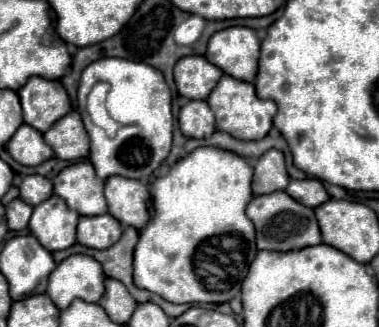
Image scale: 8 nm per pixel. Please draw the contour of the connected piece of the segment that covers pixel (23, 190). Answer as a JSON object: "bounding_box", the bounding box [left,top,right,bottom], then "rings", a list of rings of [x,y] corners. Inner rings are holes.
{"bounding_box":[19,174,53,206],"rings":[[[31,174],[27,176],[21,186],[19,186],[19,198],[31,206],[41,204],[43,200],[47,200],[53,194],[53,184],[51,180],[47,180],[41,174]]]}

